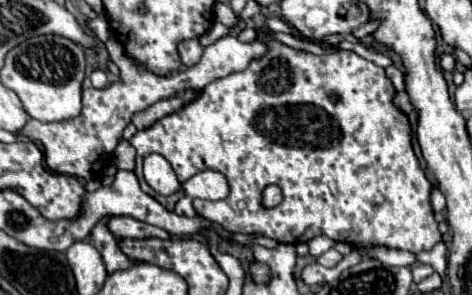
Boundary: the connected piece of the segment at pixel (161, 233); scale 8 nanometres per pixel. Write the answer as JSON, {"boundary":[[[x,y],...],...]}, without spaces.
{"boundary":[[[129,216],[111,218],[109,230],[115,238],[169,238],[169,232],[165,232],[163,228],[139,222]]]}

